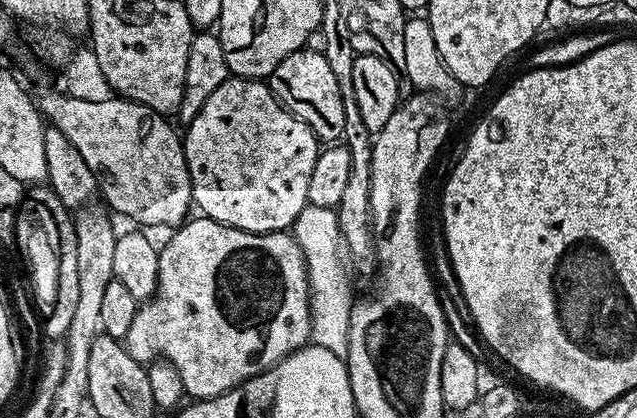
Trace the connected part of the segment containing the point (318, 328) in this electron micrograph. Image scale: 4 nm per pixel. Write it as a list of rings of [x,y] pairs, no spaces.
[[[306,205],[291,228],[294,241],[305,258],[305,268],[309,274],[309,310],[313,321],[311,339],[323,349],[344,357],[351,323],[351,312],[355,296],[349,292],[349,279],[341,264],[343,242],[337,212],[331,207],[311,207]]]

